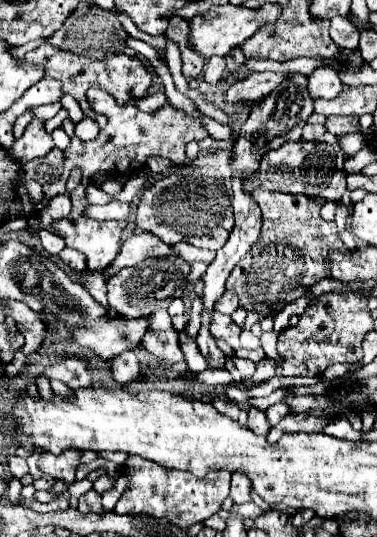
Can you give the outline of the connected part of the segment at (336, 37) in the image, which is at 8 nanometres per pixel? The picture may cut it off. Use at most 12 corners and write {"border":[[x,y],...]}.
{"border":[[349,17],[331,19],[331,39],[347,51],[359,47]]}

